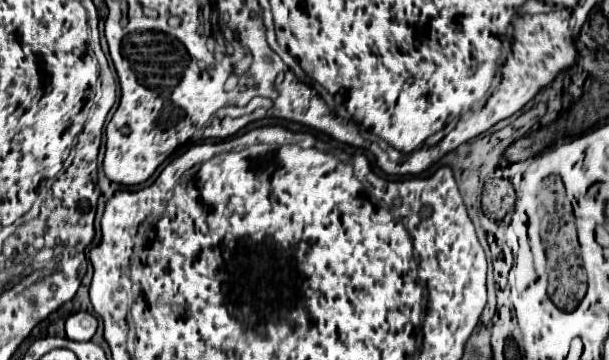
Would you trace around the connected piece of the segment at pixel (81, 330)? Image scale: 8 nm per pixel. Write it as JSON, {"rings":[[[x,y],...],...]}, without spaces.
{"rings":[[[79,311],[69,315],[69,319],[65,321],[65,333],[73,341],[89,341],[95,331],[97,331],[97,319],[91,313]]]}

